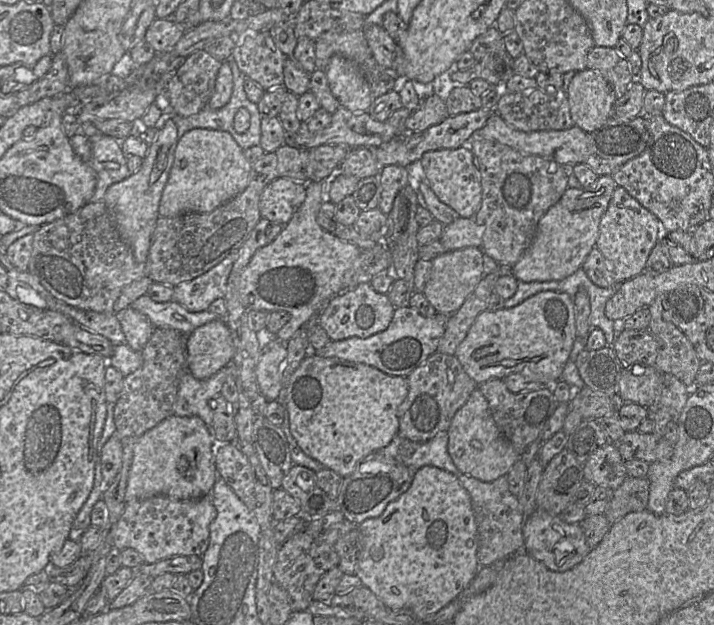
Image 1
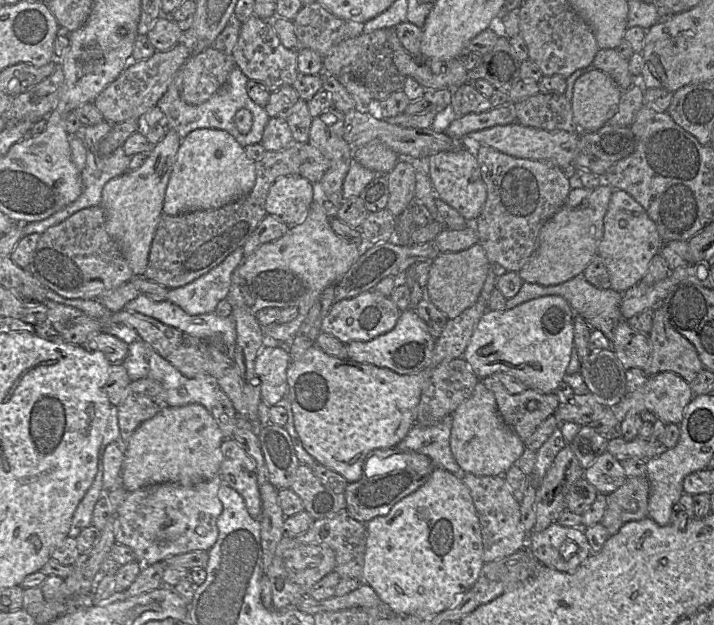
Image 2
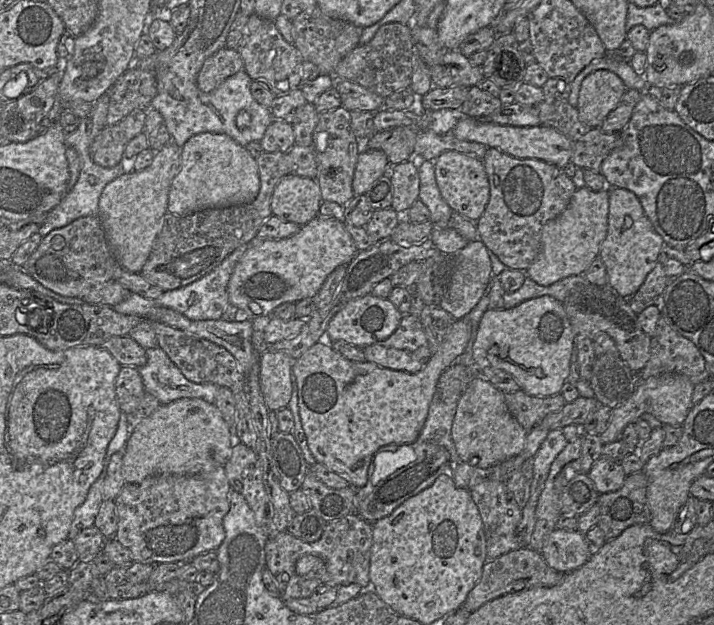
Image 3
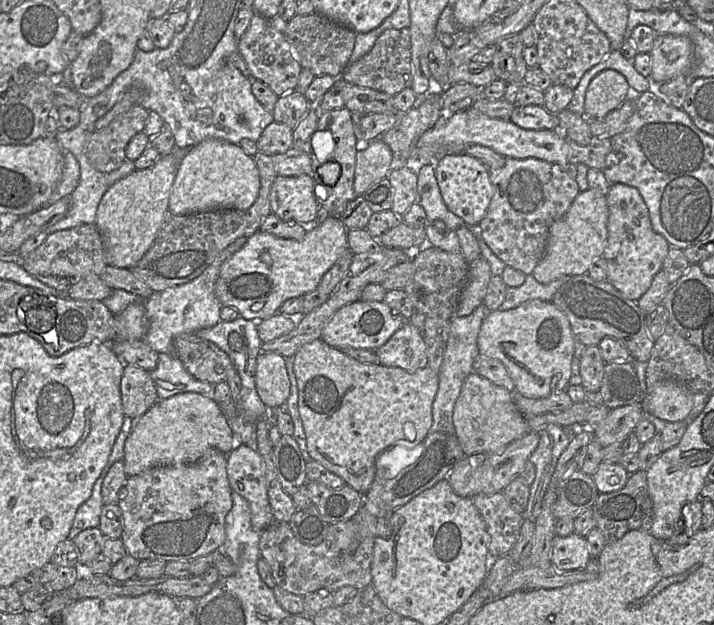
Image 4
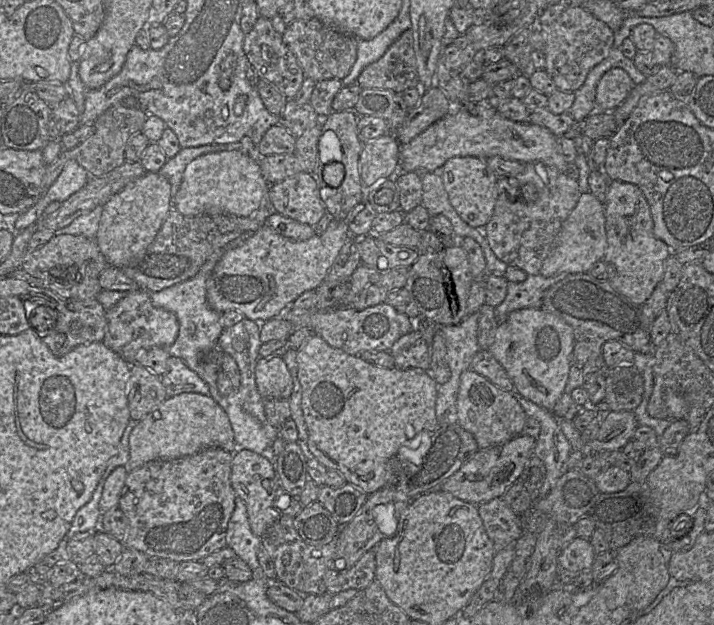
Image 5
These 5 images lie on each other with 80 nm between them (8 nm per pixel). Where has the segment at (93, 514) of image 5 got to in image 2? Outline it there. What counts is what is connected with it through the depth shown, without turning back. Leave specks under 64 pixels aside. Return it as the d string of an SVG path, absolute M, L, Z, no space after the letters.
M99 452L95 479L73 514L71 527L68 532L69 537L76 538L84 528L92 525L95 504L105 494L103 489L103 473L103 452Z

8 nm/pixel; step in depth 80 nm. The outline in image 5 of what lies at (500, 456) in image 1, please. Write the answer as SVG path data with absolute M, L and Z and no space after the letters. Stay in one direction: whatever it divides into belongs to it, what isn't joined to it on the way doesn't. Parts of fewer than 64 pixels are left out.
M471 369L462 372L456 401L457 423L471 433L479 447L502 445L522 434L527 415L515 397Z

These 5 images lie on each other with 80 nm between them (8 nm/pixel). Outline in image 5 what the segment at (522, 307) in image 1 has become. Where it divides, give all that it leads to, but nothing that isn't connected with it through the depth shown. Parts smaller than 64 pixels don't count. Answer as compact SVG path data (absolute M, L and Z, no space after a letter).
M526 308L511 312L507 320L498 325L494 342L488 351L506 371L514 391L552 413L568 381L573 346L573 330L565 321L540 308Z

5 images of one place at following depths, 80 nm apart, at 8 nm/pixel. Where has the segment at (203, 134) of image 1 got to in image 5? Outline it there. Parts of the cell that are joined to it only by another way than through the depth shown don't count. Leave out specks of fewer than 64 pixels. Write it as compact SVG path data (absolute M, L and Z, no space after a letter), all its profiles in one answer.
M222 150L203 154L185 168L172 208L184 216L233 215L247 217L263 205L269 184L262 177L257 158L240 150Z

